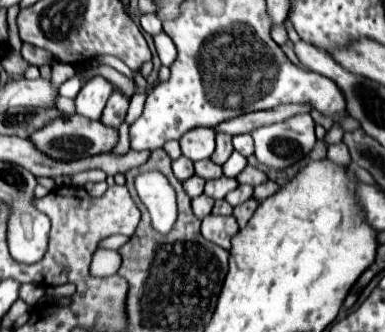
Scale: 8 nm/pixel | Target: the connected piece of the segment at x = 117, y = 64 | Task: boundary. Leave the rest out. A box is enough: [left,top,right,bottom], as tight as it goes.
[97,55,134,79]

